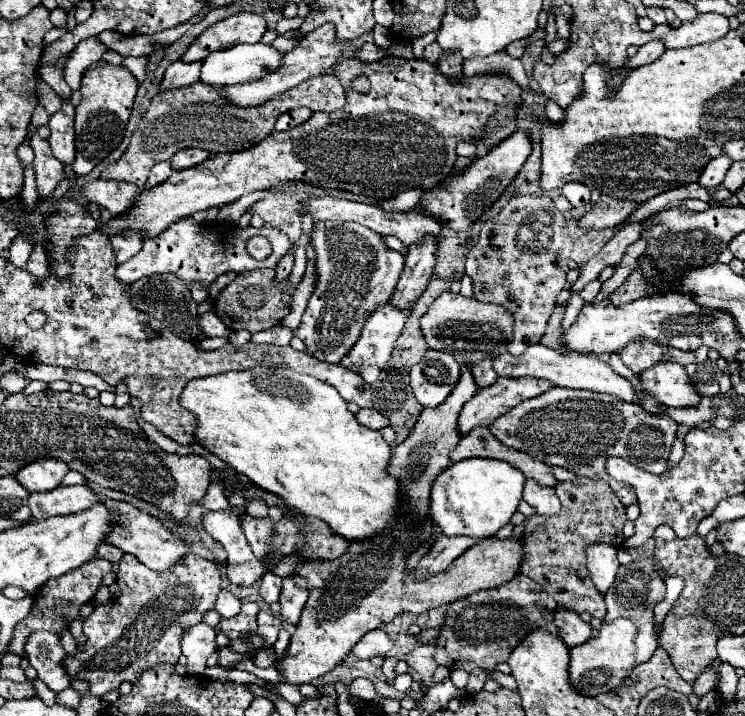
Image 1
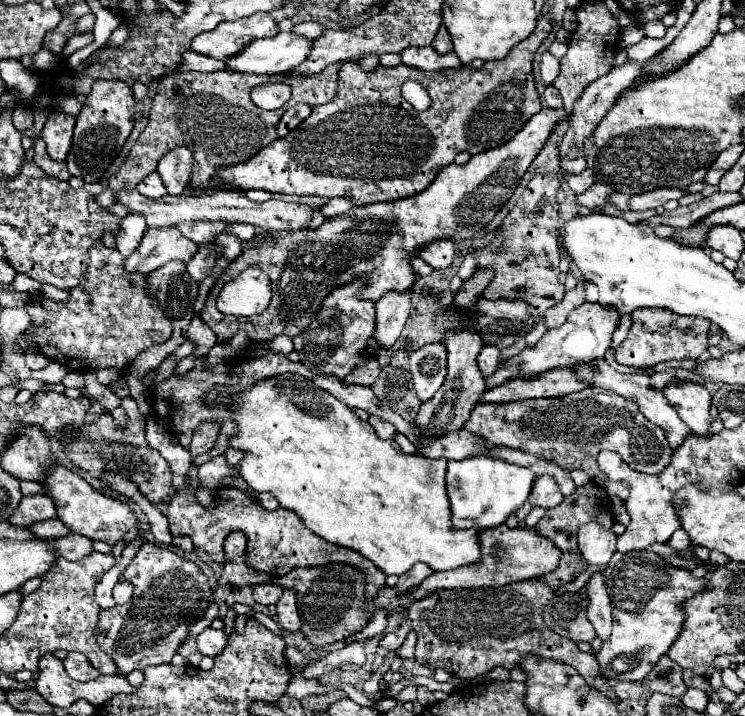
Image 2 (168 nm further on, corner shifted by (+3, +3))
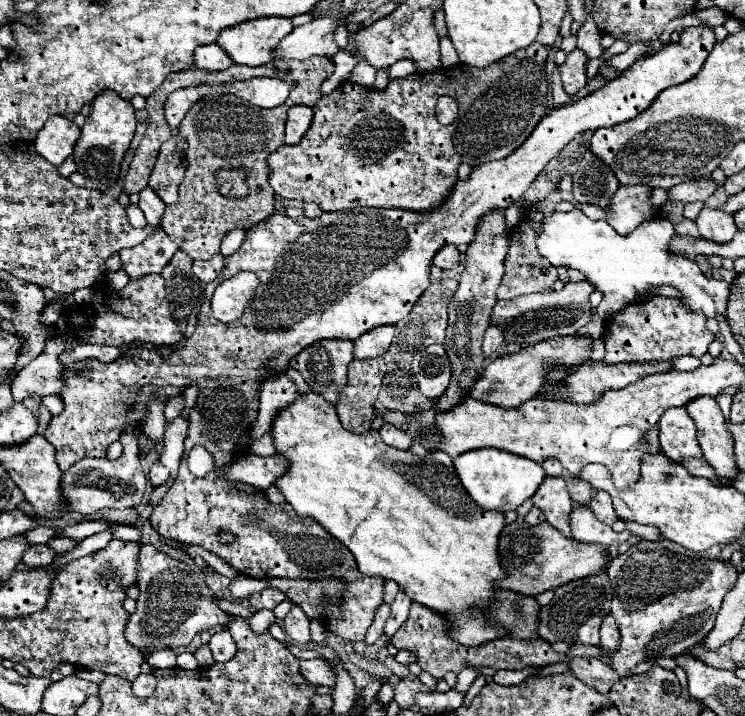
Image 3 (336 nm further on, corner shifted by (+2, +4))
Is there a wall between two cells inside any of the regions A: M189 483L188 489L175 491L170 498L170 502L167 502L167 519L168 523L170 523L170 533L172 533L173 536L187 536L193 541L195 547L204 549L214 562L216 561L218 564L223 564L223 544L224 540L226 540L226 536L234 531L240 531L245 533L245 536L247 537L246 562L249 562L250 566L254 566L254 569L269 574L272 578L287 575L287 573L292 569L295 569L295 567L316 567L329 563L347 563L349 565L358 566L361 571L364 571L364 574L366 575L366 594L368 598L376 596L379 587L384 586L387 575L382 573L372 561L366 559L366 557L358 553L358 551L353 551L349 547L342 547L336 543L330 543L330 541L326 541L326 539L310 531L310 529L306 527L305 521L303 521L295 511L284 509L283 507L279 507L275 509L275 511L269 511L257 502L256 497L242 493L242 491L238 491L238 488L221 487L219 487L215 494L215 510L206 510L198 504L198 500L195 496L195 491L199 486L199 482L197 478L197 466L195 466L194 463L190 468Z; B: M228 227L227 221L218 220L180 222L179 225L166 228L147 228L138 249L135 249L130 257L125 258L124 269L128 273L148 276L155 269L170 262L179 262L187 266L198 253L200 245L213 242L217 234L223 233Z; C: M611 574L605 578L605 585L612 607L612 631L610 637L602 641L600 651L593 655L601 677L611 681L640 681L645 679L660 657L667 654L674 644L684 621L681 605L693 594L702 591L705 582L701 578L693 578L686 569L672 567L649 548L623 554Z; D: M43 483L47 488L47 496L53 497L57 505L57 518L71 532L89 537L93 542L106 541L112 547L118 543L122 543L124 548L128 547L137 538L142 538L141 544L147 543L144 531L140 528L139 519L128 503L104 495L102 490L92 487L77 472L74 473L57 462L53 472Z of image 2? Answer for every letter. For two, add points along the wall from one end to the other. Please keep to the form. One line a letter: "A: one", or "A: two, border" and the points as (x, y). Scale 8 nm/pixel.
A: one
B: two, border (174, 226), (187, 237), (199, 245)
C: one
D: one

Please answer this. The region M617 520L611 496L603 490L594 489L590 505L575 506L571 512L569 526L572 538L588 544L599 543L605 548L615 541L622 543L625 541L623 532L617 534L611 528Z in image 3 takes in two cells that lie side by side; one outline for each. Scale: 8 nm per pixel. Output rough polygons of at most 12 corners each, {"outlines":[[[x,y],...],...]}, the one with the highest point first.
{"outlines":[[[594,489],[589,508],[609,526],[618,520],[611,496]],[[589,505],[573,508],[569,526],[579,542],[608,548],[625,541]]]}

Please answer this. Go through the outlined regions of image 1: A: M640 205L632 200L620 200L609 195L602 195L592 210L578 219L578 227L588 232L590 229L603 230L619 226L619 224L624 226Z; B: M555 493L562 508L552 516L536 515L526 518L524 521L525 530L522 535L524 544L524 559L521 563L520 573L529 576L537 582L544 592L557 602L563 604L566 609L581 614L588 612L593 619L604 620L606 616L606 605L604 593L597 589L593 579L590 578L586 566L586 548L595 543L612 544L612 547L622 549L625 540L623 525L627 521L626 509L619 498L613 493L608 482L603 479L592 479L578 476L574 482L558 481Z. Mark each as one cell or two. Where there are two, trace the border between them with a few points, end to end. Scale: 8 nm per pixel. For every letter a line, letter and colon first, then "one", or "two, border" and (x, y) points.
A: one
B: one

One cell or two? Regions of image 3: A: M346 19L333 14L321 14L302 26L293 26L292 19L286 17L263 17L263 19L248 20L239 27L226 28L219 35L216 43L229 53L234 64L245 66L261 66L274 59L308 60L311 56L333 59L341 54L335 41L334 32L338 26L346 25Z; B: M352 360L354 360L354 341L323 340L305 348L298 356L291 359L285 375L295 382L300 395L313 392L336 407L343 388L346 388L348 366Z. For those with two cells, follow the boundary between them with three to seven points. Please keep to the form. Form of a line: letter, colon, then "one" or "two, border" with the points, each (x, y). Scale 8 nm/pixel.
A: two, border (294, 28), (274, 48), (274, 58)
B: two, border (290, 367), (302, 377), (310, 390)

